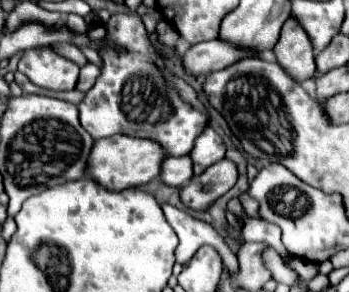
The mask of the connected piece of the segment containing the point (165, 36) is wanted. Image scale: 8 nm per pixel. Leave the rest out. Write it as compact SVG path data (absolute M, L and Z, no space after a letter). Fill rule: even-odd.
M161 19L159 25L157 25L157 33L159 33L159 41L161 41L163 45L175 47L175 43L177 43L177 39L179 39L179 33L175 31L173 25L169 25L169 21Z

